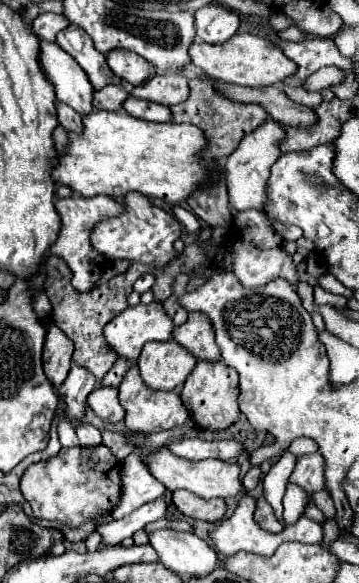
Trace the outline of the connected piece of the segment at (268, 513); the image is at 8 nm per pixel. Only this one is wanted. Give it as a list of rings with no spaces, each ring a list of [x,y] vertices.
[[[260,497],[258,499],[258,503],[256,503],[256,513],[254,513],[254,521],[262,527],[262,529],[266,529],[266,531],[272,531],[272,533],[280,533],[282,529],[284,529],[284,523],[282,521],[278,521],[276,519],[276,515],[274,515],[274,511],[272,511],[272,507]]]

